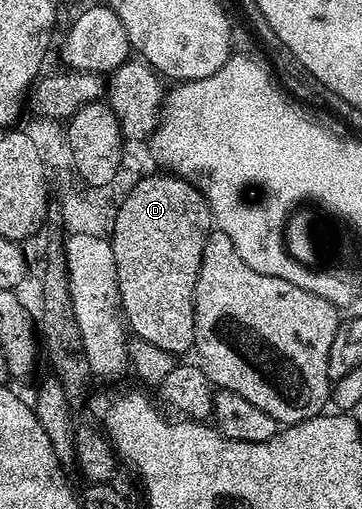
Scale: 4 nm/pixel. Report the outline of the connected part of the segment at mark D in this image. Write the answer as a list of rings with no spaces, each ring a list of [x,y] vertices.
[[[171,172],[145,173],[117,209],[110,235],[114,264],[118,272],[120,309],[127,329],[139,341],[154,344],[162,352],[181,356],[193,349],[194,288],[198,284],[198,268],[202,268],[202,252],[208,235],[214,229],[212,210],[204,194],[195,186]]]

